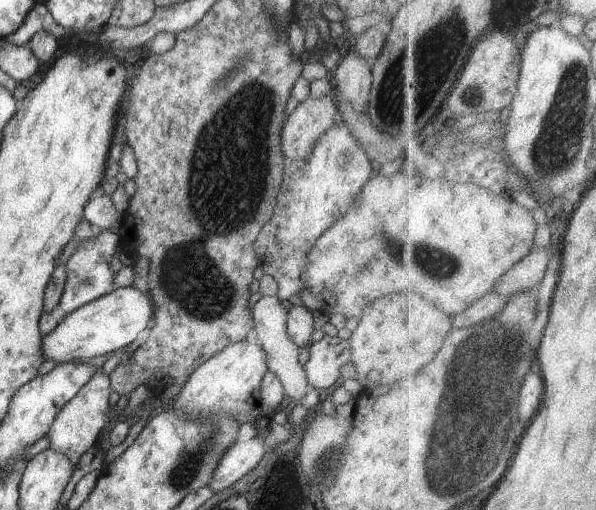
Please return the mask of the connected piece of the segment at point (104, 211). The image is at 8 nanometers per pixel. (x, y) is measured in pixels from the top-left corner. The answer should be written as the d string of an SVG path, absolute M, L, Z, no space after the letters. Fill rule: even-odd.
M97 193L91 197L84 207L84 217L96 230L114 228L124 218L115 209L109 195Z

